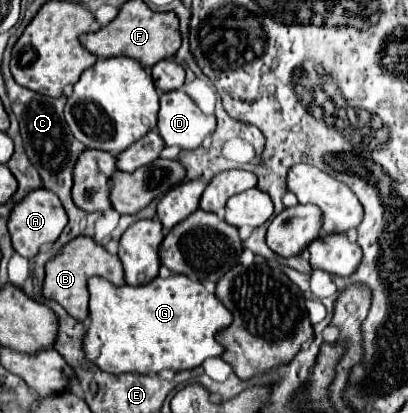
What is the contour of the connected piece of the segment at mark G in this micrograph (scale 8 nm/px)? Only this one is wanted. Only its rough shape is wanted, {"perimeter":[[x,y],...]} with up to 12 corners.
{"perimeter":[[185,275],[87,281],[87,361],[185,371],[229,309]]}

